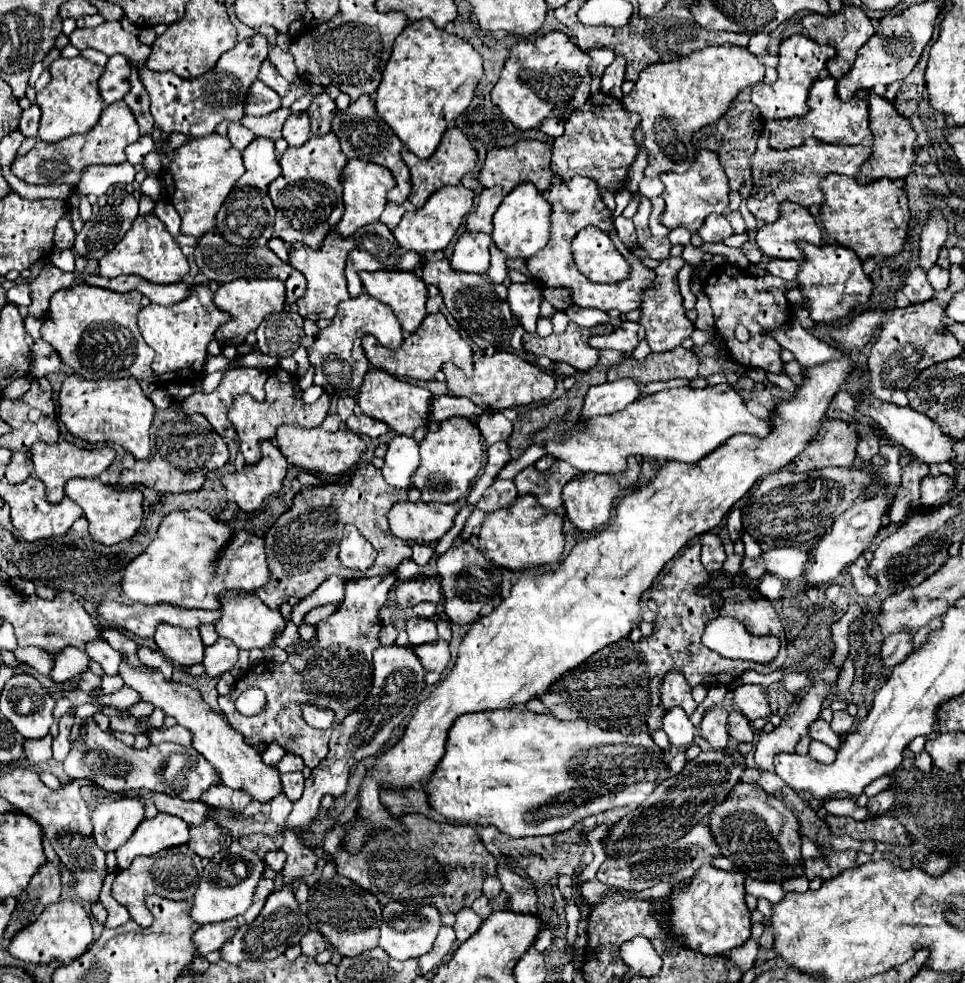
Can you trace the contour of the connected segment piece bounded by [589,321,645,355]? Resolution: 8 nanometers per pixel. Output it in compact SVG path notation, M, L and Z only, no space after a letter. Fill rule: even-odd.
M623 321L611 335L593 335L589 339L589 345L593 345L595 349L615 349L631 355L631 351L643 341L643 337L645 329L639 323Z

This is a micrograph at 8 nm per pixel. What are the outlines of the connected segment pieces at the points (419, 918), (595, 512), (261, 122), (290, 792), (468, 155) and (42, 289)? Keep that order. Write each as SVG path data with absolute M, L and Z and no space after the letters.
M387 903L383 907L383 925L381 925L381 937L379 947L383 947L389 957L393 959L409 959L409 957L421 957L431 947L441 929L441 913L435 905L419 905L415 909L405 909L403 903Z
M629 457L629 467L621 475L611 475L607 473L585 473L583 479L569 481L563 487L563 503L565 503L565 513L567 517L577 525L581 531L595 531L601 525L605 525L611 519L611 507L613 501L619 497L621 488L629 489L637 485L641 473L641 465L635 457Z
M281 107L281 109L273 111L271 115L265 115L265 117L247 115L241 119L241 125L247 127L255 137L265 137L265 139L277 141L281 137L281 125L289 115L291 115L291 111Z
M283 773L281 777L281 783L285 783L285 795L291 799L291 801L297 801L301 799L301 793L303 793L303 773Z
M449 127L441 139L441 145L437 147L437 151L433 153L433 157L429 159L419 159L417 155L413 155L409 149L403 147L403 161L405 165L409 167L411 171L411 183L413 183L413 189L411 189L411 195L409 195L409 201L415 205L415 207L421 207L425 205L425 201L441 187L447 187L447 185L459 185L463 175L467 175L469 171L473 171L475 163L477 163L477 153L475 149L471 147L469 139L461 133L461 129L457 127Z
M45 265L35 281L31 281L31 305L29 315L45 315L49 299L57 289L69 289L73 285L73 273L63 273L53 265Z

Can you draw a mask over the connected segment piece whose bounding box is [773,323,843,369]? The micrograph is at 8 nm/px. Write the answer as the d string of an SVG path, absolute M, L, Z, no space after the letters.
M789 323L783 325L781 329L773 329L773 337L779 341L783 349L789 349L799 361L799 365L805 369L823 365L827 361L837 361L843 357L841 349L819 341L799 323Z

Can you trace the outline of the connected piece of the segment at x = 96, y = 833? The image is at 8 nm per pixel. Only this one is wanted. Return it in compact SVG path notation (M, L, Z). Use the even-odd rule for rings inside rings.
M117 797L103 801L91 815L93 837L99 849L115 851L121 847L143 821L145 805L135 797Z

